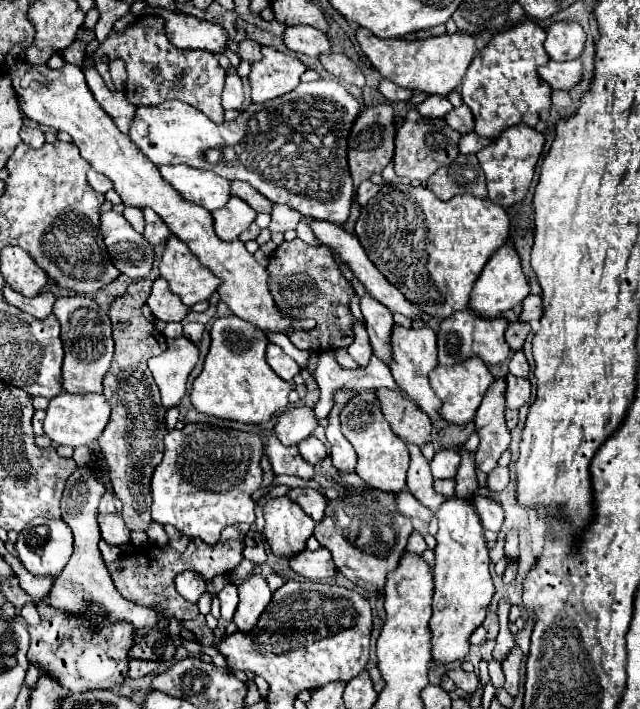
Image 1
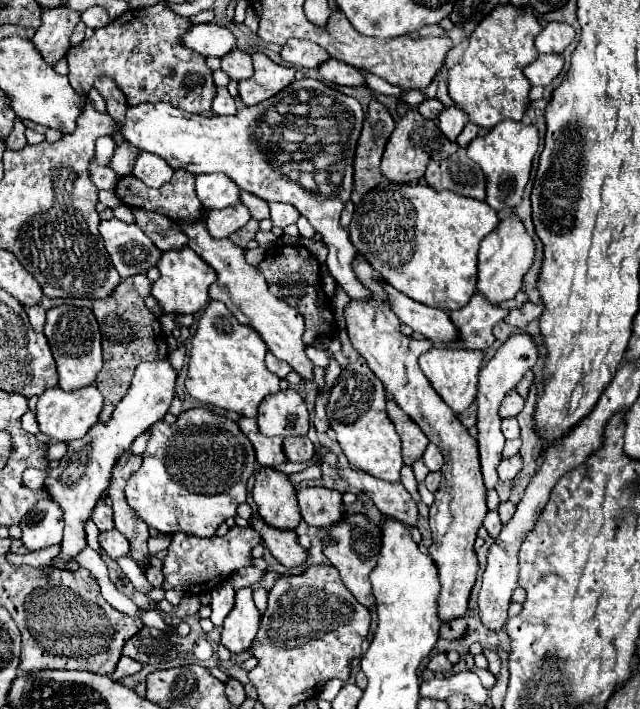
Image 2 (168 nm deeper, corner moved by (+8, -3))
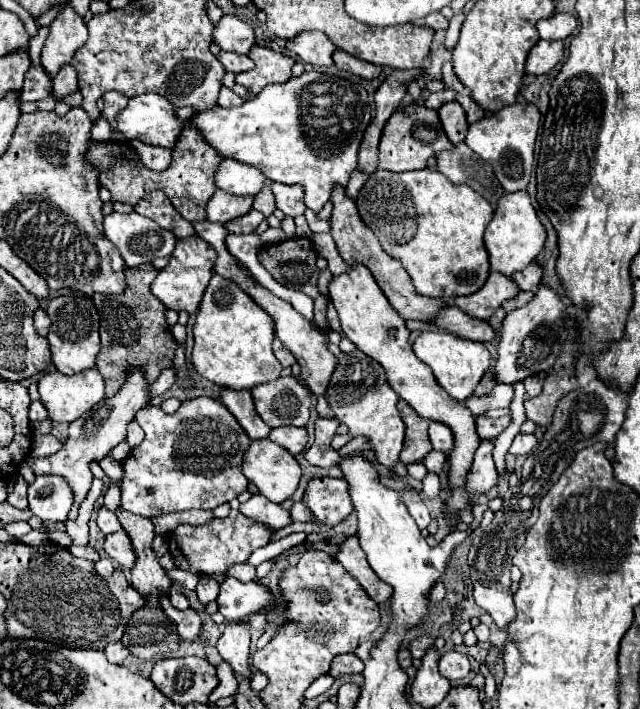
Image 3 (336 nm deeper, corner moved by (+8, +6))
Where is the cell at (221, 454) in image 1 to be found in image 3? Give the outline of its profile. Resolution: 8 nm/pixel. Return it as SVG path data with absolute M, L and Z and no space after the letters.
M196 397L182 401L180 409L172 415L164 413L160 407L146 407L136 413L138 425L144 429L146 437L140 447L132 449L130 455L122 461L124 477L122 477L122 507L134 515L142 517L158 517L174 511L202 509L212 511L218 505L230 503L248 487L248 479L242 473L242 461L246 449L250 447L250 437L238 425L234 415L216 399Z

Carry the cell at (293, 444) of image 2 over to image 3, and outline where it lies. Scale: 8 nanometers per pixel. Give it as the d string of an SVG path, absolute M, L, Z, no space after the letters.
M276 427L270 431L270 441L286 447L292 455L298 455L306 449L308 445L308 433L306 429L302 427Z

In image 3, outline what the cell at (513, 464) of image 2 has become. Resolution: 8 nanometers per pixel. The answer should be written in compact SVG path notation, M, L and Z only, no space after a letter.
M516 435L516 439L514 439L514 443L512 443L512 447L510 447L510 455L528 455L532 449L534 449L534 445L536 445L538 441L536 441L536 437L534 435Z

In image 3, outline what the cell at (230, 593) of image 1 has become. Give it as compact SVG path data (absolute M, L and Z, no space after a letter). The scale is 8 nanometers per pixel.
M234 577L224 579L216 599L218 611L226 617L226 621L246 621L252 613L270 609L272 601L272 593L258 581L240 583Z

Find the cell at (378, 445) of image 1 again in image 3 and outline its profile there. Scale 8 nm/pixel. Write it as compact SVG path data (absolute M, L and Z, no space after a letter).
M358 349L344 355L330 377L326 401L334 411L336 419L348 427L352 439L362 435L370 441L378 463L382 463L384 467L394 467L398 463L398 455L402 451L404 441L404 423L398 417L396 409L398 395L390 389L384 369L382 365L378 365L378 361L370 359Z

